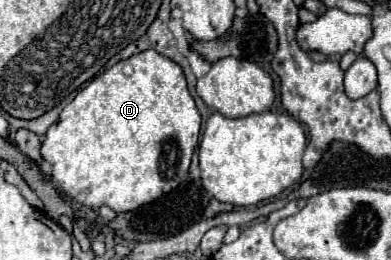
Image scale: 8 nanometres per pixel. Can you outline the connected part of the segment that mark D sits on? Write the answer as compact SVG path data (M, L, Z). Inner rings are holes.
M149 49L115 63L103 75L91 79L45 133L41 157L51 165L51 175L61 191L75 203L89 209L107 205L117 213L125 213L153 203L187 179L200 130L201 115L187 91L181 67Z

